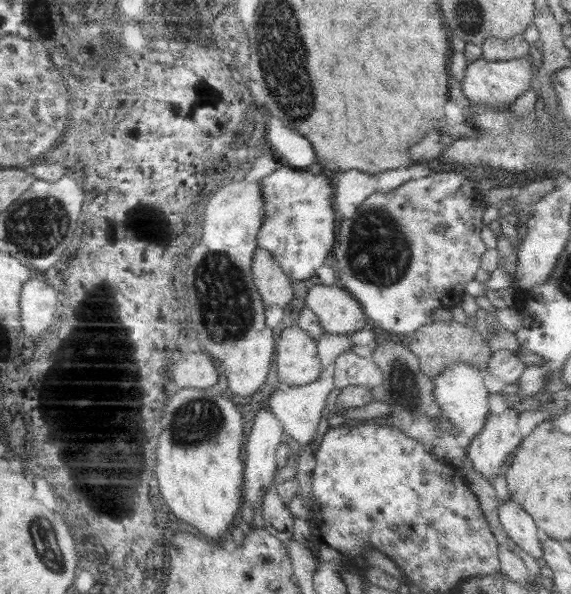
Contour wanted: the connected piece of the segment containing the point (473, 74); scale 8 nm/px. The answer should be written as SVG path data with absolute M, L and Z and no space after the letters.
M484 58L470 63L464 71L464 81L459 83L471 105L484 105L486 109L510 109L522 93L531 90L534 66L530 58L510 61L486 61Z

